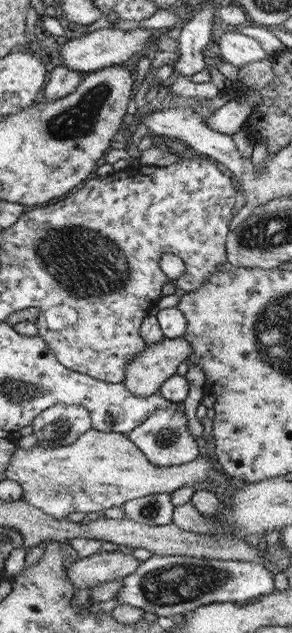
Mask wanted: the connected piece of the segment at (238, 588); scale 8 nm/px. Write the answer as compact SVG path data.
M151 554L136 572L123 578L120 593L115 598L119 600L119 605L130 604L142 608L145 613L176 617L205 604L242 604L245 600L268 595L276 589L274 575L263 562Z

